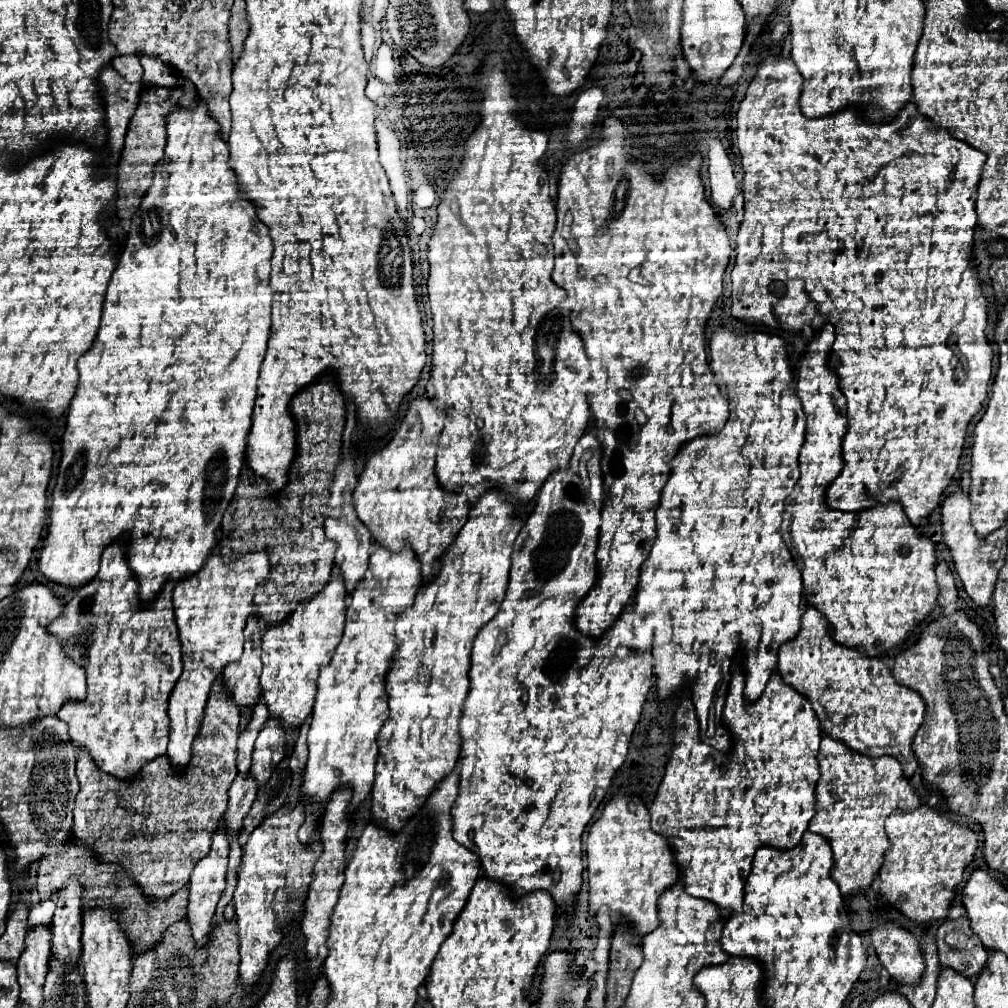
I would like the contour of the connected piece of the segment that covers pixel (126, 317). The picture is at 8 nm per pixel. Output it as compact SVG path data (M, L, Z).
M198 100L194 108L168 112L166 134L168 140L164 148L164 158L160 160L160 164L154 164L152 188L148 188L140 202L140 208L136 210L136 216L132 216L130 220L130 230L126 234L124 248L118 256L116 270L108 284L100 330L90 350L78 358L80 380L68 410L68 422L62 438L60 474L56 478L56 486L52 492L50 526L40 554L40 570L48 580L60 582L64 586L84 586L96 576L102 550L114 540L118 540L118 536L128 534L130 536L128 560L132 572L136 572L138 580L142 580L138 594L142 602L154 600L154 596L162 590L166 580L182 580L184 576L198 572L216 544L216 530L220 528L222 514L234 496L238 474L240 468L244 466L246 436L250 432L250 416L256 398L256 380L260 364L266 354L266 342L270 336L270 304L274 296L270 288L270 258L272 258L270 230L256 218L254 204L240 192L240 186L236 184L236 174L228 164L228 144L220 140L220 124L216 124L216 120L208 116L204 100Z

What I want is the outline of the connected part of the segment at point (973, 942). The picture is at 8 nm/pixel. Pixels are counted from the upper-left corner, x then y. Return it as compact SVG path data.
M960 916L956 920L946 918L936 932L940 964L958 970L960 974L974 978L986 964L988 952L980 938L972 932L970 920Z

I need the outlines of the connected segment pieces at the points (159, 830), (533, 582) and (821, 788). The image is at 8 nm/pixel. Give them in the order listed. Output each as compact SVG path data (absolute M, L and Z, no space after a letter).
M222 676L216 678L208 704L202 716L200 732L192 742L192 760L184 770L176 770L168 756L148 760L140 772L130 780L120 780L112 774L98 774L96 762L88 756L86 748L76 748L76 776L80 790L74 806L74 828L72 834L78 842L92 846L102 862L122 864L144 890L154 898L172 896L178 888L186 886L194 864L208 854L212 844L212 832L216 830L226 806L228 790L236 778L236 742L238 742L240 708L236 708L232 694L224 688Z
M588 428L570 458L570 466L566 470L556 470L550 474L550 478L544 482L534 512L528 516L526 524L518 532L514 540L514 550L512 550L512 566L510 566L510 582L508 590L504 596L504 602L498 610L498 614L482 626L482 630L474 638L472 646L472 662L470 662L470 692L464 702L462 710L462 720L460 720L460 736L462 736L462 772L460 772L460 794L458 800L452 808L454 816L454 840L460 842L462 846L470 848L472 852L478 852L482 870L488 878L504 882L516 896L522 896L532 890L548 890L558 906L572 908L574 896L580 892L582 886L582 832L586 824L592 820L596 808L608 794L608 788L612 784L612 776L616 770L624 764L624 758L628 754L628 744L632 738L632 732L636 728L636 722L640 720L642 706L648 698L648 692L652 688L652 654L650 648L634 648L630 642L652 642L654 628L652 620L642 618L634 612L634 600L630 600L622 614L616 618L616 622L600 636L600 638L590 638L584 636L576 624L574 624L574 614L578 604L584 600L584 596L590 592L590 588L598 580L598 570L596 570L596 540L598 540L598 528L600 528L600 510L602 510L602 494L604 494L604 480L602 480L602 448L596 432Z
M822 734L818 752L820 780L816 786L816 814L810 820L810 832L822 834L834 852L832 878L848 896L860 888L868 888L884 862L890 840L884 830L884 820L894 808L912 810L920 804L916 790L904 776L900 760L892 756L864 756L840 740Z

